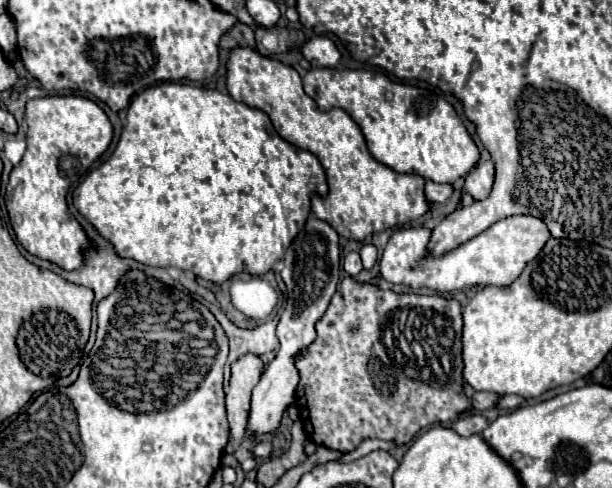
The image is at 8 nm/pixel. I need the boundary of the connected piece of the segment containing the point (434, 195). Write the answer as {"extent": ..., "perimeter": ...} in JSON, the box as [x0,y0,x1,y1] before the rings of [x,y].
{"extent":[424,180,452,202],"perimeter":[[[426,180],[424,186],[424,196],[430,202],[446,202],[452,194],[452,186],[450,184],[436,184],[432,180]]]}

